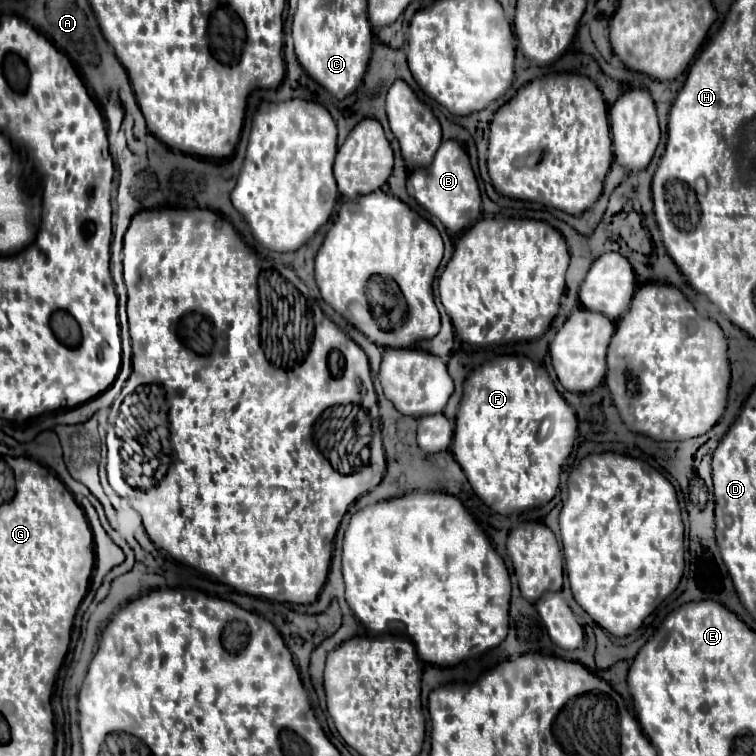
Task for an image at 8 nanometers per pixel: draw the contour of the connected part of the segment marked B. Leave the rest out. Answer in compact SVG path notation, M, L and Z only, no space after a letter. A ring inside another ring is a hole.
M444 140L432 160L426 168L416 168L408 176L408 194L418 200L420 206L424 206L432 216L440 218L440 222L452 230L462 232L468 226L472 226L480 216L480 188L476 182L476 176L472 172L468 154L464 148L454 140Z

